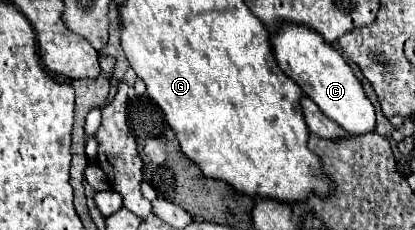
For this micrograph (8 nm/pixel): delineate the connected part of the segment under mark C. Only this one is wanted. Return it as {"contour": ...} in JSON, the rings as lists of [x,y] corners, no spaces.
{"contour":[[[285,23],[277,31],[277,35],[271,37],[271,45],[283,73],[289,75],[329,119],[337,121],[337,125],[343,127],[349,135],[365,135],[375,131],[375,107],[369,101],[361,81],[355,77],[353,69],[347,65],[341,53],[333,49],[329,43],[325,43],[325,39],[317,31],[303,25]]]}

